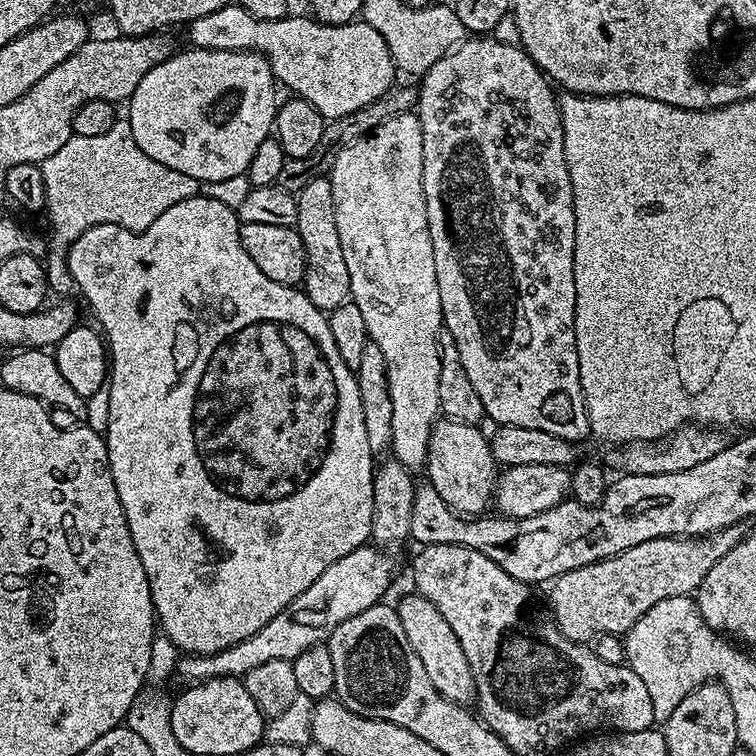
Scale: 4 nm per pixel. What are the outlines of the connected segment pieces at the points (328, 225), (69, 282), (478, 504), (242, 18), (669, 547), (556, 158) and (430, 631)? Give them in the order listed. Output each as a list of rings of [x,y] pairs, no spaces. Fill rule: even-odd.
[[[319,176],[302,190],[295,193],[298,206],[298,222],[295,230],[302,238],[306,250],[306,270],[302,281],[302,290],[318,306],[320,311],[327,314],[338,306],[349,303],[350,270],[346,270],[346,258],[342,255],[342,241],[338,238],[338,222],[334,222],[334,190],[328,176]]]
[[[126,118],[117,119],[112,128],[99,136],[76,136],[67,140],[62,149],[56,150],[50,158],[41,163],[43,182],[46,185],[47,202],[46,213],[50,222],[50,236],[47,239],[47,253],[44,257],[45,272],[49,291],[57,296],[68,294],[68,290],[75,287],[73,278],[68,274],[67,253],[69,246],[82,233],[96,225],[118,225],[119,228],[130,229],[132,232],[141,232],[155,218],[172,205],[176,205],[186,198],[199,195],[202,190],[201,181],[198,181],[181,171],[172,170],[154,161],[148,154],[143,154],[141,147],[134,140],[133,131]]]
[[[440,418],[432,425],[428,447],[427,483],[434,486],[438,498],[442,498],[446,506],[468,518],[476,518],[489,511],[498,479],[498,465],[489,437],[484,437],[480,430],[475,424]]]
[[[230,2],[214,14],[191,21],[187,25],[187,43],[194,48],[258,52],[270,62],[272,73],[293,88],[301,100],[310,102],[324,116],[325,121],[342,118],[350,110],[370,106],[398,76],[386,38],[363,22],[351,24],[321,24],[315,18],[304,18],[293,23],[284,36],[284,20],[256,20],[239,3]]]
[[[738,523],[708,536],[650,538],[650,542],[638,542],[638,546],[630,546],[617,556],[564,572],[549,587],[550,615],[560,632],[579,644],[592,642],[596,632],[627,634],[650,606],[658,606],[666,598],[692,596],[702,578],[710,574],[710,566],[730,554],[745,535],[745,525]]]
[[[484,34],[479,38],[465,39],[464,43],[457,44],[451,52],[434,62],[430,70],[424,73],[418,84],[418,99],[415,111],[420,117],[422,126],[422,178],[424,179],[424,197],[426,198],[426,218],[430,230],[430,242],[434,246],[434,274],[438,274],[438,298],[442,302],[442,314],[444,315],[443,327],[454,338],[454,346],[458,346],[458,354],[462,366],[466,369],[466,375],[470,377],[470,383],[478,398],[482,398],[484,415],[496,426],[522,426],[526,430],[546,430],[546,434],[558,434],[558,438],[566,438],[573,442],[584,442],[589,439],[588,411],[584,409],[584,391],[580,381],[580,355],[576,345],[576,327],[574,326],[574,310],[576,309],[576,291],[574,290],[574,190],[570,186],[570,170],[566,170],[566,146],[564,145],[564,131],[562,130],[562,118],[560,117],[560,101],[553,85],[540,68],[528,57],[523,48],[516,44],[507,44],[501,40]]]
[[[419,594],[411,595],[402,597],[400,604],[395,605],[402,630],[406,634],[406,642],[410,642],[410,650],[418,654],[418,659],[426,670],[426,678],[434,682],[434,690],[438,690],[438,694],[455,704],[471,705],[476,699],[476,683],[470,674],[466,654],[462,654],[462,642],[458,642],[454,630],[450,630],[450,622],[442,618],[434,602]]]

